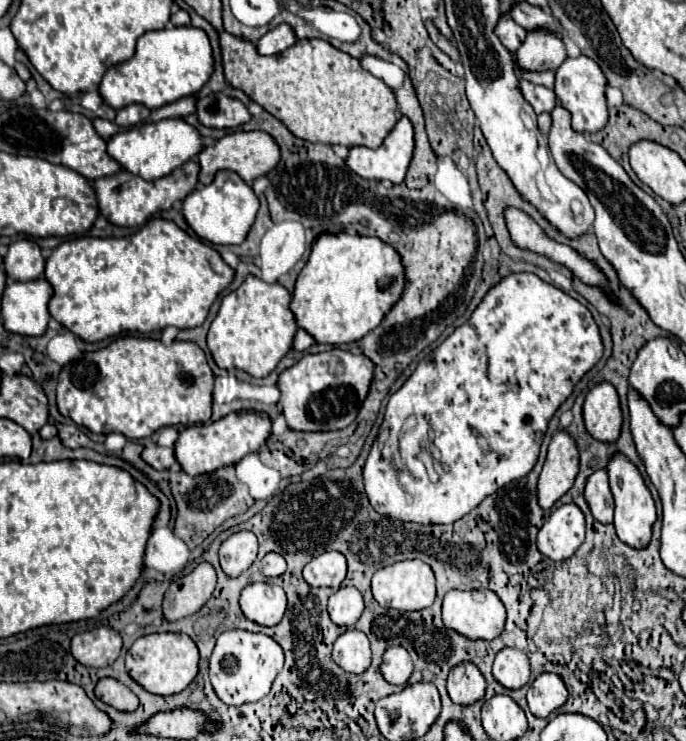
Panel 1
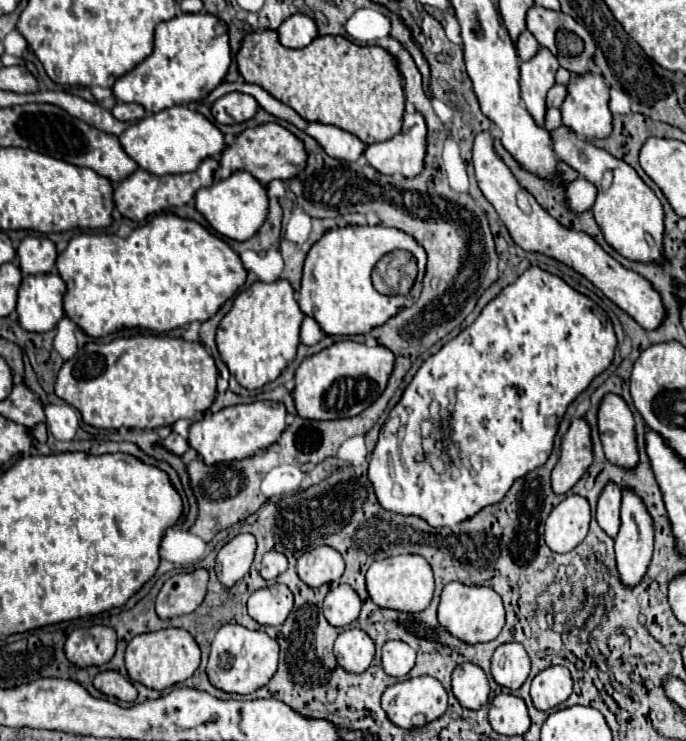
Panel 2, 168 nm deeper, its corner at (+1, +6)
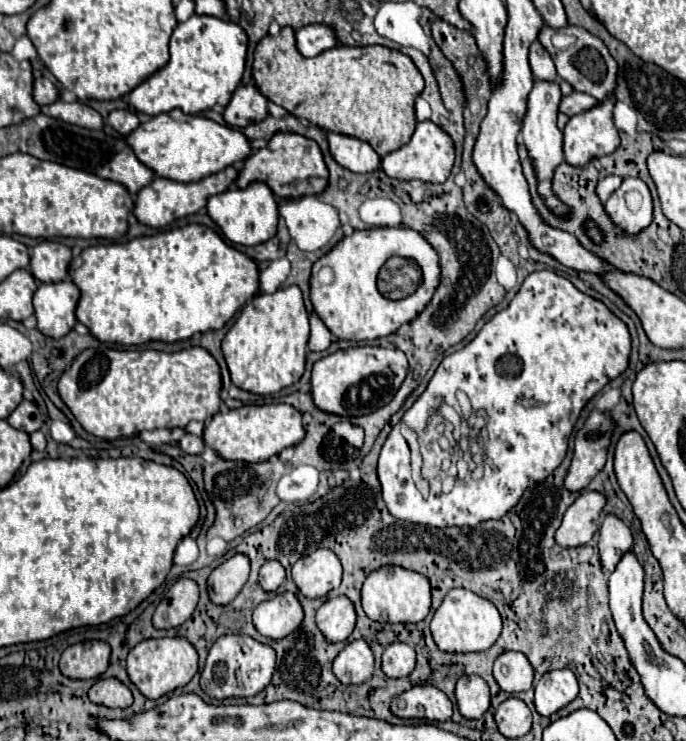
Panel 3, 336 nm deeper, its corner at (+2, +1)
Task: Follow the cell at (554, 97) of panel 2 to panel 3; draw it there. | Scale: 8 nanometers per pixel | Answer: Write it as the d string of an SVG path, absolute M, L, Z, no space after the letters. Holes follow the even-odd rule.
M573 92L573 94L569 94L569 96L563 96L559 110L565 112L567 116L575 116L575 114L581 114L581 112L585 112L585 110L595 108L597 104L599 104L597 98L593 98L593 96L589 96L589 94L583 94L583 92Z

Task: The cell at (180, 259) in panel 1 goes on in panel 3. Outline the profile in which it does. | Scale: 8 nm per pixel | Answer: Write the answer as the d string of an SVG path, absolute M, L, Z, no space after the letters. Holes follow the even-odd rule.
M201 224L123 244L91 246L69 266L69 276L81 290L77 320L101 342L137 346L151 340L189 340L197 332L223 328L247 300L261 292L255 264Z

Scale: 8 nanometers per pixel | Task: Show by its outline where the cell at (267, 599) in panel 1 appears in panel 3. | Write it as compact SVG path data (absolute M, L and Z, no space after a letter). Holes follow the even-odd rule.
M283 592L275 598L261 602L253 612L253 624L259 634L281 640L293 630L297 630L303 622L303 608L295 594Z

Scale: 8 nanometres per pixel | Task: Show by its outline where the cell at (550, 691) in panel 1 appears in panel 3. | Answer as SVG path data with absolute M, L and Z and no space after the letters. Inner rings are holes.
M551 670L535 686L535 708L541 716L551 716L573 702L577 694L579 684L571 670Z

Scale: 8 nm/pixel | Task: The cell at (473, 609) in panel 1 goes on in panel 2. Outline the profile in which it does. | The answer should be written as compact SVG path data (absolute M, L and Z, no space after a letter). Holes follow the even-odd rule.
M448 583L442 589L438 605L438 623L454 637L466 643L484 643L498 637L504 627L504 607L500 595L490 587L468 587L464 583Z

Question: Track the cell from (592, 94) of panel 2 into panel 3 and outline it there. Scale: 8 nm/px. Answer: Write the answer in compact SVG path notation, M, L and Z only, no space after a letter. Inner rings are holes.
M603 100L601 106L573 116L563 130L565 162L585 166L593 158L613 154L619 148L619 132L613 124L613 104Z

